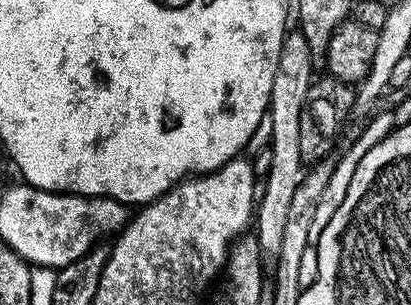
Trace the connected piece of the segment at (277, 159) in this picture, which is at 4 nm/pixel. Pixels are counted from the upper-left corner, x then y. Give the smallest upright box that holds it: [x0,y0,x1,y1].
[255,30,315,266]

